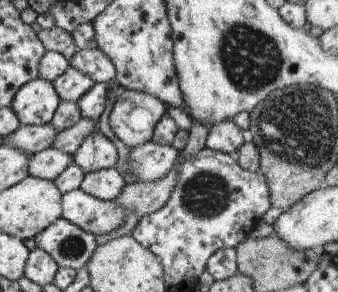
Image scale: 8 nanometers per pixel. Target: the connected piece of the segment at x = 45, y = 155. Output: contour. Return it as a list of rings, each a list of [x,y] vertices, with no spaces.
[[[50,147],[29,157],[28,175],[54,182],[72,162],[73,156],[59,148]]]

